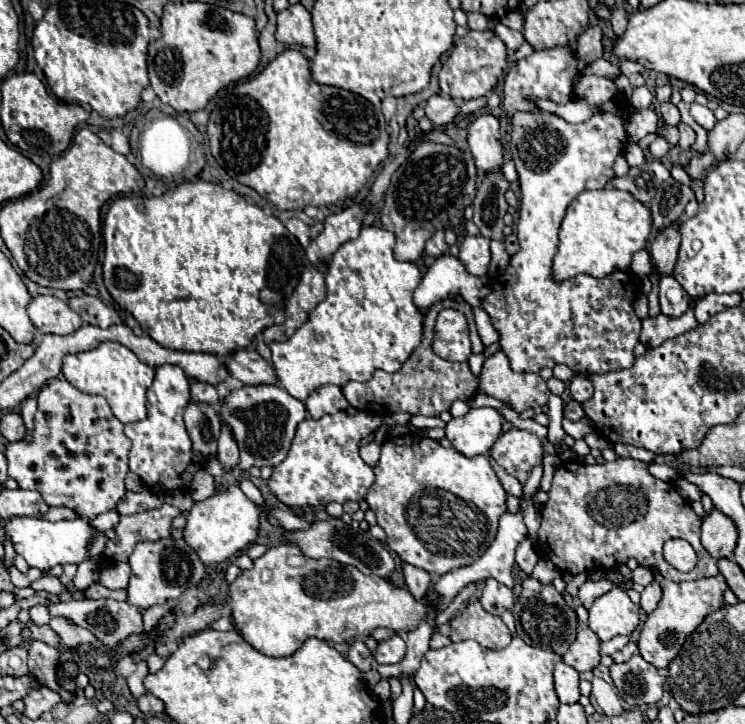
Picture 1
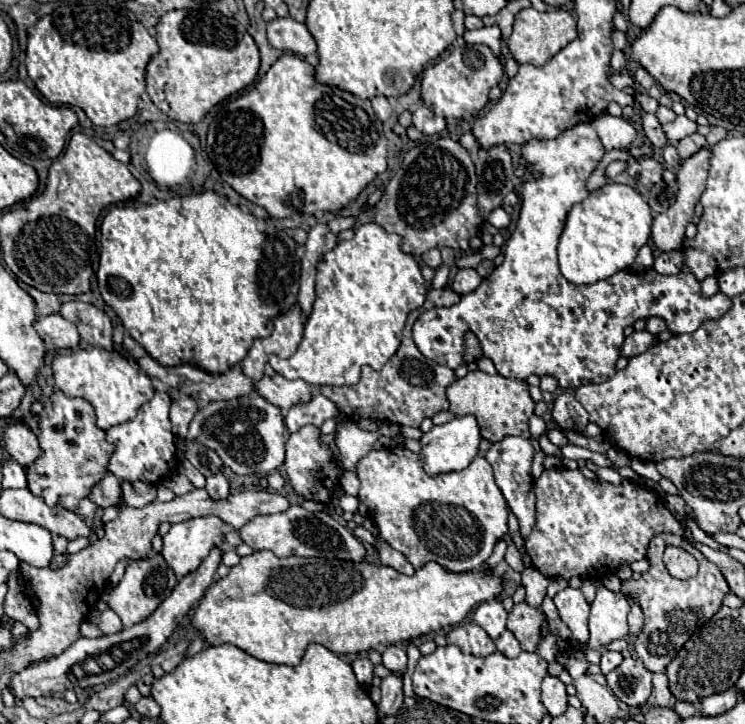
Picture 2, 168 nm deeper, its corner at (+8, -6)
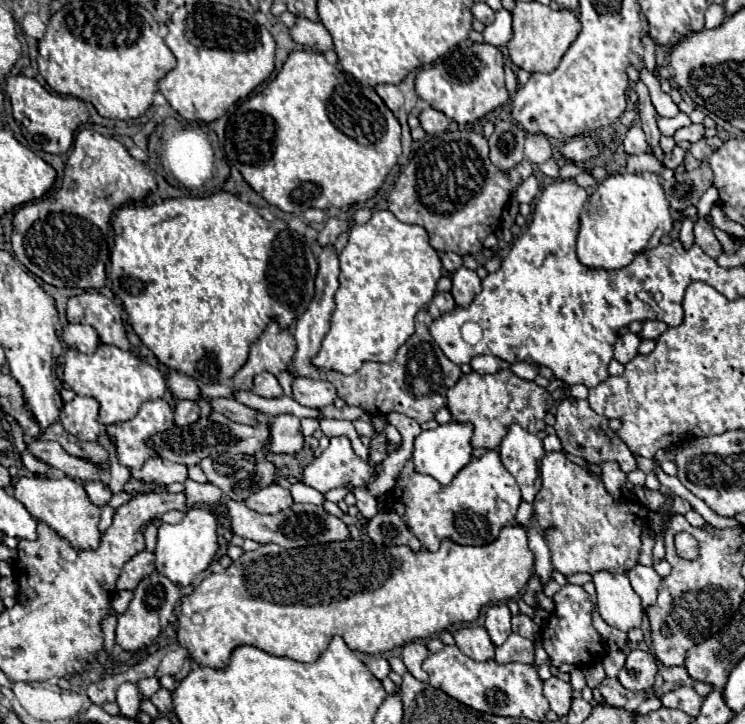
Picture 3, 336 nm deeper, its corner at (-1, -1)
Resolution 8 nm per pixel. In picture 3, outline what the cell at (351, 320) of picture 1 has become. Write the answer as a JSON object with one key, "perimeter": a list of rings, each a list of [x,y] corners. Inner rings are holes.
{"perimeter":[[[374,212],[366,224],[350,228],[350,240],[340,252],[340,288],[336,308],[330,316],[330,330],[320,352],[310,360],[320,370],[352,374],[364,362],[392,362],[398,348],[414,334],[414,316],[436,292],[442,264],[428,244],[422,226],[404,224],[392,212]]]}

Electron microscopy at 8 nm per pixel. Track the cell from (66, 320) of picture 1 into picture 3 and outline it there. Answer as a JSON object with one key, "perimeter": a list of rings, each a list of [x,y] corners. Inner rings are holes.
{"perimeter":[[[66,324],[62,328],[62,340],[84,354],[92,354],[98,346],[98,334],[88,324]]]}

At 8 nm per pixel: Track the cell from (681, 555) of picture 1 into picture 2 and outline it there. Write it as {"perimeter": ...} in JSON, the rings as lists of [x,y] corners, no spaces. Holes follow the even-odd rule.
{"perimeter":[[[675,533],[655,535],[651,539],[649,551],[647,551],[647,559],[651,563],[649,571],[643,573],[639,581],[623,581],[623,585],[621,585],[621,593],[625,597],[635,597],[635,601],[643,609],[645,625],[643,625],[641,635],[635,641],[635,651],[637,651],[639,659],[643,661],[643,665],[653,673],[665,671],[665,667],[671,663],[675,653],[685,645],[685,641],[689,641],[689,637],[703,623],[707,623],[719,611],[719,607],[723,605],[723,597],[729,593],[729,585],[727,585],[723,573],[719,571],[719,567],[713,565],[711,561],[707,561],[701,555],[701,551],[697,551],[693,545],[689,545],[689,543],[683,545],[683,541],[685,539]],[[665,545],[681,545],[683,549],[687,547],[687,551],[693,553],[699,561],[697,575],[691,579],[685,579],[685,581],[671,577],[661,559]],[[657,631],[661,631],[661,633],[657,633]]]}

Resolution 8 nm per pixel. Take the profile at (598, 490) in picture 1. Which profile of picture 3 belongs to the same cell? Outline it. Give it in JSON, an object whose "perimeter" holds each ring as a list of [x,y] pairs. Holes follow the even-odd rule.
{"perimeter":[[[550,452],[544,456],[540,466],[540,478],[544,474],[542,490],[536,494],[534,500],[534,518],[544,534],[544,540],[550,548],[552,566],[554,570],[562,572],[564,576],[576,574],[576,572],[600,572],[608,570],[612,574],[628,574],[638,564],[638,552],[640,552],[640,536],[646,528],[646,516],[648,510],[642,504],[622,504],[618,502],[604,486],[602,476],[596,472],[590,472],[570,460],[566,460],[564,452]]]}

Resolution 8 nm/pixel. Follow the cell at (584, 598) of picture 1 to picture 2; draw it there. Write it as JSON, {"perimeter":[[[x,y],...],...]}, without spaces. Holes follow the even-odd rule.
{"perimeter":[[[567,587],[559,591],[553,597],[561,621],[569,627],[571,631],[571,641],[585,643],[589,639],[589,629],[587,629],[587,617],[589,617],[589,603],[585,601],[583,593],[579,589]]]}

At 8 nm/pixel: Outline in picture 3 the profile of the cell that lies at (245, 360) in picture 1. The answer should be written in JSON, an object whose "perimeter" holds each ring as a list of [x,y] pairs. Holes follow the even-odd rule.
{"perimeter":[[[296,376],[292,382],[292,396],[302,406],[326,408],[336,400],[336,388],[324,378],[304,378]]]}

